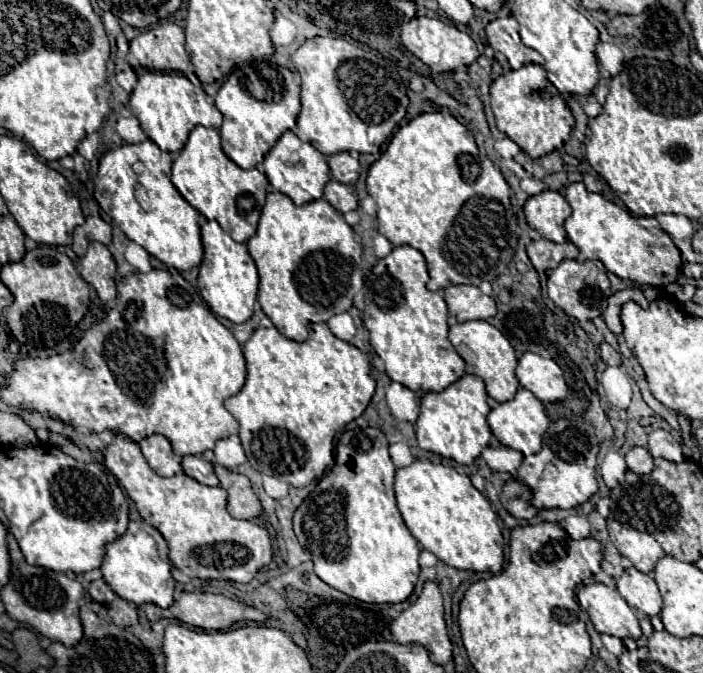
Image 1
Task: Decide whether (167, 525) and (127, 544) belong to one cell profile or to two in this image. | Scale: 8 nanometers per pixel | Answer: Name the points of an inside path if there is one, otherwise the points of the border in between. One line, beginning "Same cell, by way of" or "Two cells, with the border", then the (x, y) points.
Two cells, with the border (141, 519), (153, 526), (153, 528), (156, 528), (165, 539), (169, 547), (169, 560), (171, 560), (172, 566)

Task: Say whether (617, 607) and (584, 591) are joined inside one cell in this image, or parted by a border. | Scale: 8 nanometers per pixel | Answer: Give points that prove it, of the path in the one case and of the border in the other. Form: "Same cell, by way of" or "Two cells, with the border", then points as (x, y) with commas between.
Same cell, by way of (602, 594)

